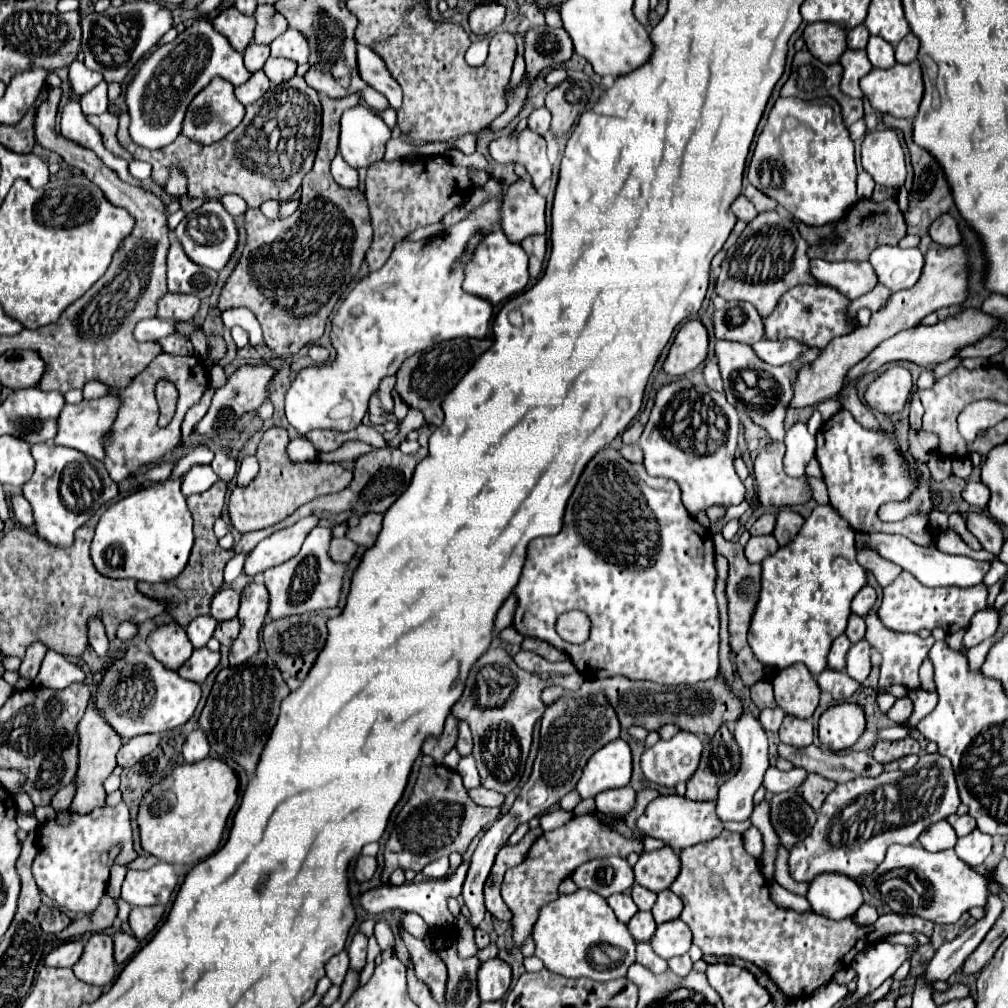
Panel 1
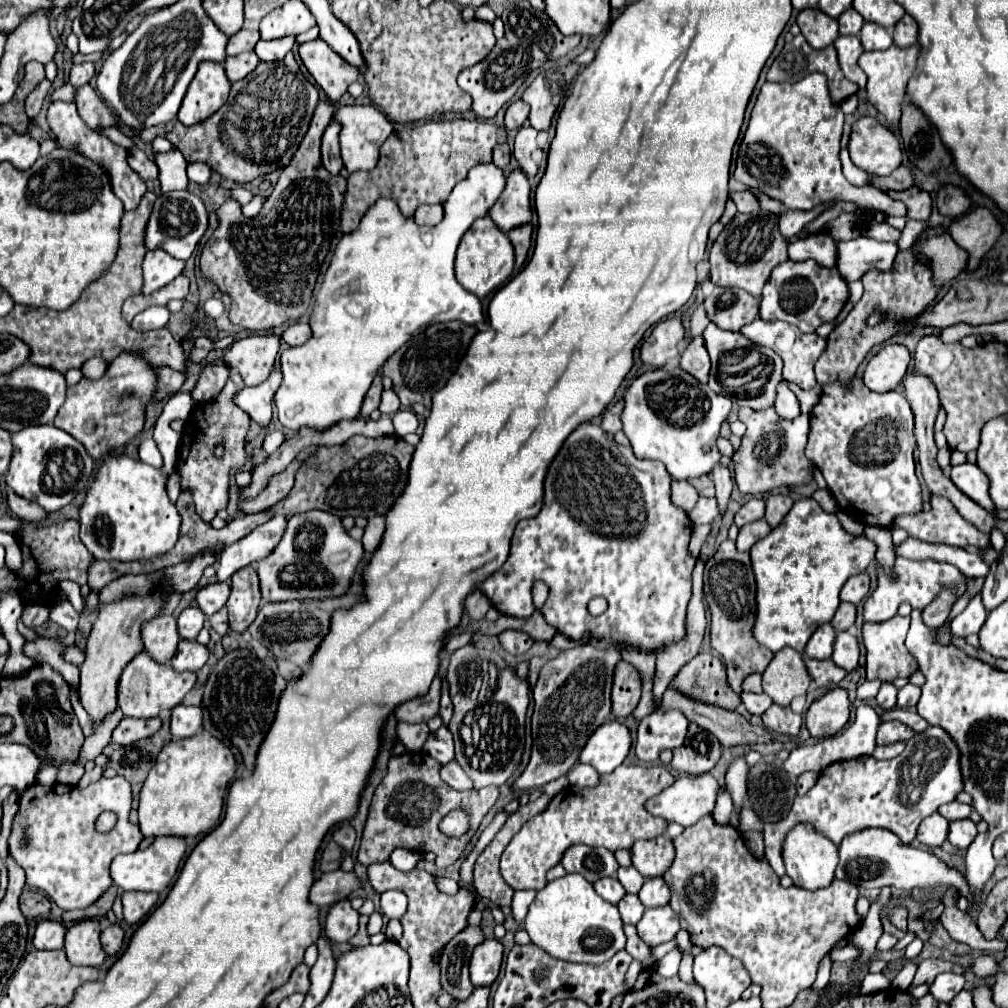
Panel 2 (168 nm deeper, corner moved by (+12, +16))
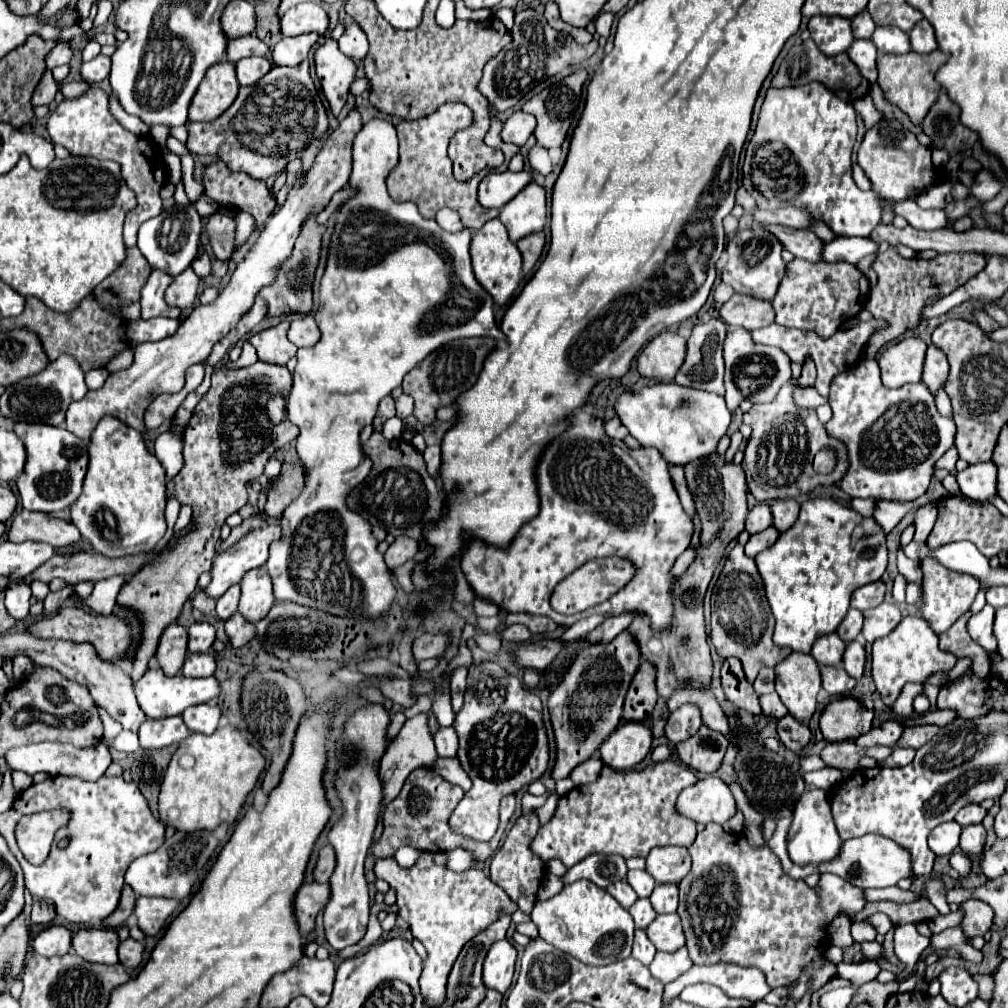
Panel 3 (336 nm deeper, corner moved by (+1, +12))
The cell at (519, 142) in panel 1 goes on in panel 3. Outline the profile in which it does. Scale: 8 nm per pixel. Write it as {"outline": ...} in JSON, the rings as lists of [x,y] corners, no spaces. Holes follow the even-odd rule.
{"outline":[[[534,144],[528,152],[528,162],[532,166],[534,172],[542,174],[542,176],[548,176],[552,172],[552,162],[550,162],[550,156],[548,156],[548,150],[540,144]]]}

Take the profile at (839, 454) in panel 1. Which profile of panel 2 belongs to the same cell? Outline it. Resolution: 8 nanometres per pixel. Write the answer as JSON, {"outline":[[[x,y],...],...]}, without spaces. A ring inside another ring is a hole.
{"outline":[[[853,376],[851,384],[845,386],[843,382],[823,386],[821,400],[811,410],[811,430],[805,454],[815,466],[821,470],[825,482],[833,498],[837,500],[839,508],[847,512],[857,522],[869,526],[891,526],[891,522],[907,512],[921,510],[921,486],[915,476],[915,422],[911,406],[907,398],[899,390],[891,390],[885,394],[869,390],[859,376]]]}

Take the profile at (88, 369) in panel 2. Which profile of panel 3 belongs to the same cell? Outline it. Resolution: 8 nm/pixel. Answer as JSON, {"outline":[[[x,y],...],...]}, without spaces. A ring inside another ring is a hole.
{"outline":[[[128,348],[126,352],[120,352],[120,356],[116,356],[114,360],[110,360],[110,364],[106,366],[106,370],[112,374],[112,372],[118,372],[118,370],[130,368],[130,364],[132,364],[132,348]]]}

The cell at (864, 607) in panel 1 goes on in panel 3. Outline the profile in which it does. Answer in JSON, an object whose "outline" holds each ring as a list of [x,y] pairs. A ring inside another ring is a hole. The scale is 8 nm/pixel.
{"outline":[[[876,580],[858,588],[852,594],[852,608],[864,612],[868,608],[876,608],[878,604],[882,604],[882,600],[884,600],[884,582]]]}

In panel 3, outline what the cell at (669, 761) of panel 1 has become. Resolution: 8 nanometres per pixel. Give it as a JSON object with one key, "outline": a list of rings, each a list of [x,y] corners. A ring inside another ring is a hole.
{"outline":[[[684,704],[668,716],[664,726],[664,736],[672,746],[676,746],[688,740],[690,736],[694,736],[700,726],[702,726],[702,720],[700,720],[698,708],[692,704]]]}

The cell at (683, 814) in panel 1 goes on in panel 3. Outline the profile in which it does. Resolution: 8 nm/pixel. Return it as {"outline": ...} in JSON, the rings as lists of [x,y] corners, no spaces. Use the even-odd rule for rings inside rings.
{"outline":[[[708,776],[680,792],[676,812],[700,824],[724,824],[736,812],[736,802],[724,780]]]}

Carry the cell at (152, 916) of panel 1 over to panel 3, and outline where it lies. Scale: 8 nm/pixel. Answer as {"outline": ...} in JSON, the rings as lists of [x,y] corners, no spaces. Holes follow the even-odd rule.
{"outline":[[[140,896],[136,900],[136,908],[134,914],[138,918],[138,926],[144,934],[154,936],[156,932],[160,932],[168,918],[172,916],[172,912],[178,908],[178,900],[168,900],[168,898],[146,898]]]}

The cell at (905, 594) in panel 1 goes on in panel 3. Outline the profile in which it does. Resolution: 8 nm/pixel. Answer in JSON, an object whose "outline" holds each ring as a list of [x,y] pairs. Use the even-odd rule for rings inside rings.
{"outline":[[[880,604],[870,612],[870,616],[864,616],[862,634],[868,642],[874,642],[890,634],[900,620],[902,620],[902,612],[896,604]]]}

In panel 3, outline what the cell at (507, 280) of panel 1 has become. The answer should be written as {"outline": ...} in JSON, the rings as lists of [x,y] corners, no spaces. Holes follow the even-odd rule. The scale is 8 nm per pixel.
{"outline":[[[498,218],[488,220],[474,236],[470,244],[470,256],[472,256],[472,268],[476,280],[482,284],[482,288],[494,298],[496,304],[506,304],[514,292],[520,286],[522,280],[522,256],[518,252],[518,246],[510,242],[506,228]]]}

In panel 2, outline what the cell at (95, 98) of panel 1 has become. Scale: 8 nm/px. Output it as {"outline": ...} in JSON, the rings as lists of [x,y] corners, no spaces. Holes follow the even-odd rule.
{"outline":[[[93,62],[73,64],[71,74],[69,74],[69,82],[71,82],[75,88],[79,88],[79,86],[87,84],[93,76],[95,76],[95,64],[93,64]]]}

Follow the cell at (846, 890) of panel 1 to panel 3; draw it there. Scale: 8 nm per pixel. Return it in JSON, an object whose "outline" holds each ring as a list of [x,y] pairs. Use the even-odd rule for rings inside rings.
{"outline":[[[824,790],[804,792],[802,800],[798,800],[798,804],[794,808],[794,820],[788,830],[788,854],[794,864],[820,866],[838,856],[838,852],[842,848],[842,838],[838,836],[838,830],[834,826],[828,802],[830,802],[830,796]]]}

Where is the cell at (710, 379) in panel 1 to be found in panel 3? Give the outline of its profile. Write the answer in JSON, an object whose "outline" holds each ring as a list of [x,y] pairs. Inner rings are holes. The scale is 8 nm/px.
{"outline":[[[718,318],[694,326],[692,336],[688,338],[686,360],[674,380],[682,386],[724,394],[722,386],[724,336],[726,336],[726,324]]]}

